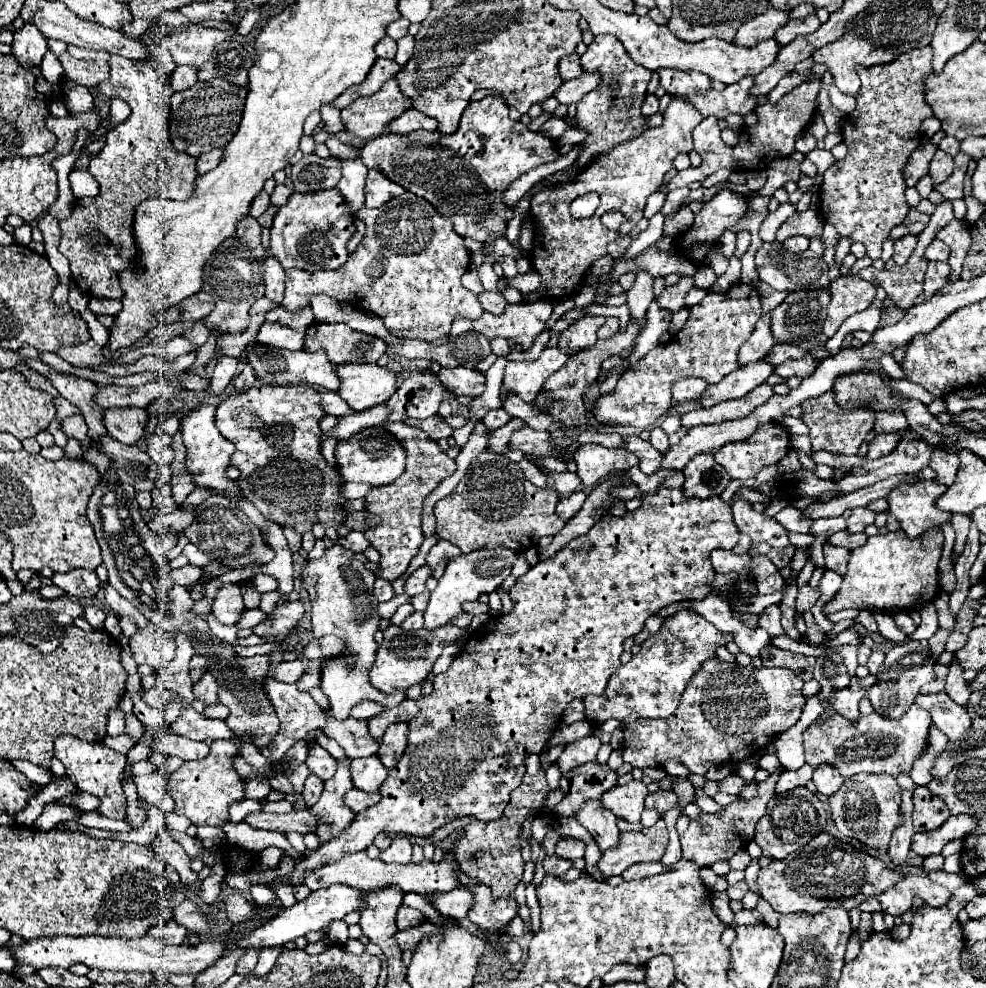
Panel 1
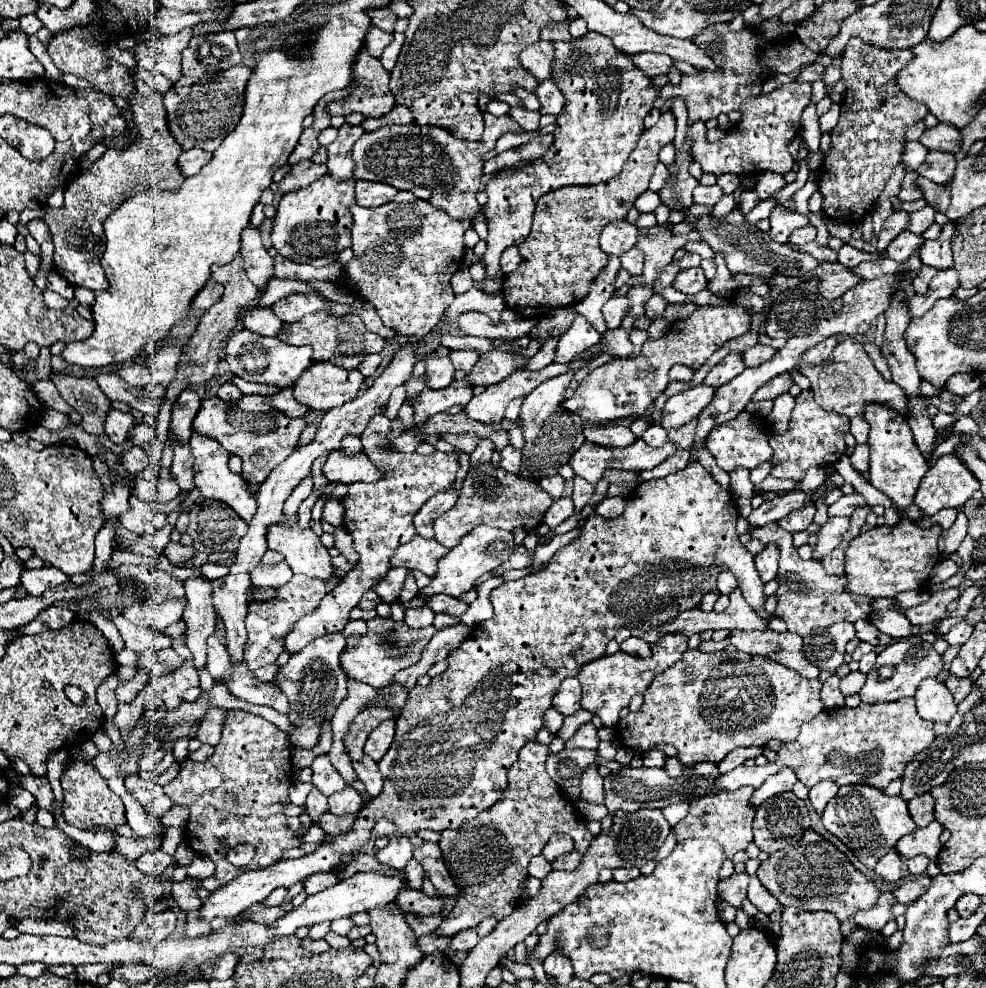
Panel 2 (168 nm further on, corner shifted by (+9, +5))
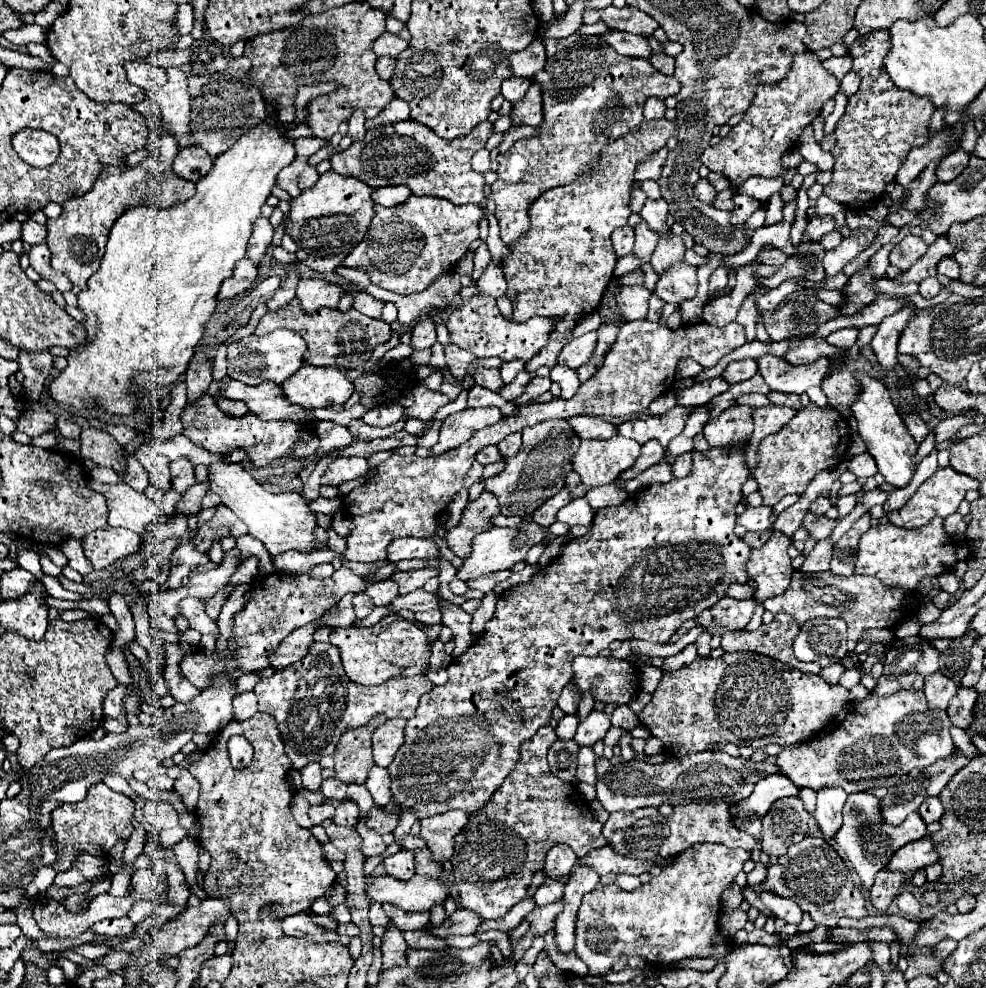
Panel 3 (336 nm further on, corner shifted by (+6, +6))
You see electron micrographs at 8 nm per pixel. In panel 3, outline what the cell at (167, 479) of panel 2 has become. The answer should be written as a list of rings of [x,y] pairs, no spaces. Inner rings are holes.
[[[177,458],[171,462],[171,490],[183,494],[189,486],[195,484],[195,472],[187,458]]]

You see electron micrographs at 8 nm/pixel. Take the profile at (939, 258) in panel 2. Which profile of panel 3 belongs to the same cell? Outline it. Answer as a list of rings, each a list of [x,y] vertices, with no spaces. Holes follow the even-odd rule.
[[[943,256],[943,260],[937,264],[937,272],[949,276],[951,280],[959,280],[959,264],[951,256]]]

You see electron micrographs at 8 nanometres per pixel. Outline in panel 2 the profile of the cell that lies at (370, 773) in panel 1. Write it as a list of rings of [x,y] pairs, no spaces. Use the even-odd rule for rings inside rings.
[[[364,757],[362,763],[354,763],[354,771],[358,773],[358,779],[366,785],[366,791],[372,797],[378,797],[382,793],[382,775],[372,757]]]

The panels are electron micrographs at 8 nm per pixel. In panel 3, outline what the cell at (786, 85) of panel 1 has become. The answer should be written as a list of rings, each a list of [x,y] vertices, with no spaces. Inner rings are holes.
[[[845,54],[845,56],[831,56],[829,60],[823,62],[823,68],[829,70],[835,78],[843,78],[849,70],[851,70],[851,56]]]

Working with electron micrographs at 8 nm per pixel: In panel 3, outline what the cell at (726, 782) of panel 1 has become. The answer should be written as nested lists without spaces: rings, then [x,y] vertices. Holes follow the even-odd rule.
[[[899,690],[885,698],[869,694],[865,700],[841,710],[841,714],[811,740],[797,744],[797,748],[781,748],[777,766],[799,788],[819,790],[839,786],[847,794],[867,792],[877,786],[889,788],[895,778],[913,768],[925,768],[951,756],[955,744],[949,736],[949,726],[951,720],[947,712],[929,708],[923,692]]]

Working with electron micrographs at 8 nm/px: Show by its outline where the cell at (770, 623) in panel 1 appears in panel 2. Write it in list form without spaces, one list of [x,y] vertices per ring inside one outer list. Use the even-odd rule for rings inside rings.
[[[698,461],[664,479],[652,479],[636,487],[626,497],[626,509],[620,517],[604,519],[592,513],[580,535],[572,543],[560,547],[542,571],[494,589],[490,595],[490,601],[496,607],[494,617],[480,623],[472,635],[448,655],[448,669],[442,675],[434,677],[428,687],[416,685],[410,689],[404,713],[396,719],[394,741],[378,761],[384,777],[384,791],[358,811],[360,821],[356,821],[356,829],[344,833],[344,837],[334,837],[332,843],[324,843],[312,855],[284,859],[268,869],[244,871],[202,903],[200,919],[232,919],[250,905],[264,901],[276,887],[290,887],[318,871],[332,871],[340,857],[352,855],[368,843],[370,831],[378,819],[388,819],[402,833],[412,835],[418,829],[458,829],[464,821],[490,809],[506,789],[508,769],[516,761],[518,751],[528,741],[536,739],[542,717],[552,707],[552,697],[560,683],[566,677],[576,677],[588,661],[600,659],[606,653],[606,645],[620,629],[648,631],[648,627],[670,623],[682,611],[696,609],[702,597],[716,589],[716,579],[712,579],[716,577],[716,567],[728,567],[734,573],[746,603],[752,609],[764,609],[764,583],[756,573],[754,555],[738,539],[736,517],[738,511],[730,491],[714,481]]]

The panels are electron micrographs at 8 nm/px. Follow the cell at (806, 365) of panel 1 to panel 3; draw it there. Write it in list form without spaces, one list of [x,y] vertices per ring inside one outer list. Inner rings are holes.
[[[843,328],[843,330],[837,330],[837,332],[829,334],[827,336],[827,344],[845,350],[845,348],[851,348],[851,344],[855,344],[857,334],[859,334],[857,328]]]

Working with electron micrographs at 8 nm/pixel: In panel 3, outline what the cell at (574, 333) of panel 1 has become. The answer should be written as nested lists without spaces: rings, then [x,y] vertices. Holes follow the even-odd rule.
[[[587,332],[581,338],[571,340],[559,354],[559,364],[577,370],[581,364],[585,364],[595,350],[597,344],[597,332]]]

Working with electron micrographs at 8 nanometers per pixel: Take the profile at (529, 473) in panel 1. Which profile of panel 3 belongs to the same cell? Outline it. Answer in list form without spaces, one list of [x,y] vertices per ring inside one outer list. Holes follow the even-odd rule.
[[[521,432],[509,434],[503,442],[497,444],[497,448],[499,448],[499,452],[501,452],[503,458],[511,458],[511,456],[515,456],[515,452],[519,452],[519,448],[521,448]]]

